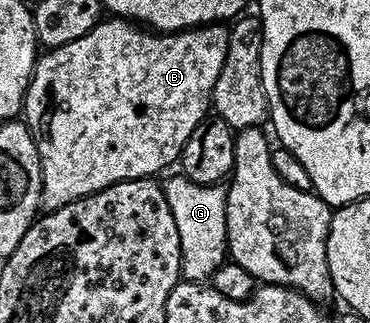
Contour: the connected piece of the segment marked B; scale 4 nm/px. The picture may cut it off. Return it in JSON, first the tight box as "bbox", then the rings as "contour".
{"bbox":[22,18,229,212],"contour":[[[103,18],[93,26],[93,30],[89,30],[89,34],[81,34],[81,38],[73,38],[73,42],[65,42],[65,46],[57,46],[44,51],[36,59],[35,73],[32,74],[27,87],[22,110],[25,123],[31,129],[31,136],[39,151],[39,159],[43,162],[42,207],[47,212],[52,212],[83,196],[92,196],[95,192],[105,190],[117,182],[154,177],[159,174],[155,172],[169,167],[174,160],[176,163],[183,155],[183,147],[189,134],[193,134],[193,130],[197,130],[197,126],[203,121],[204,116],[208,115],[209,109],[212,107],[211,95],[215,89],[217,74],[221,74],[221,66],[225,62],[225,54],[228,50],[229,31],[219,22],[200,24],[197,28],[186,28],[183,32],[158,33],[130,20]]]}

